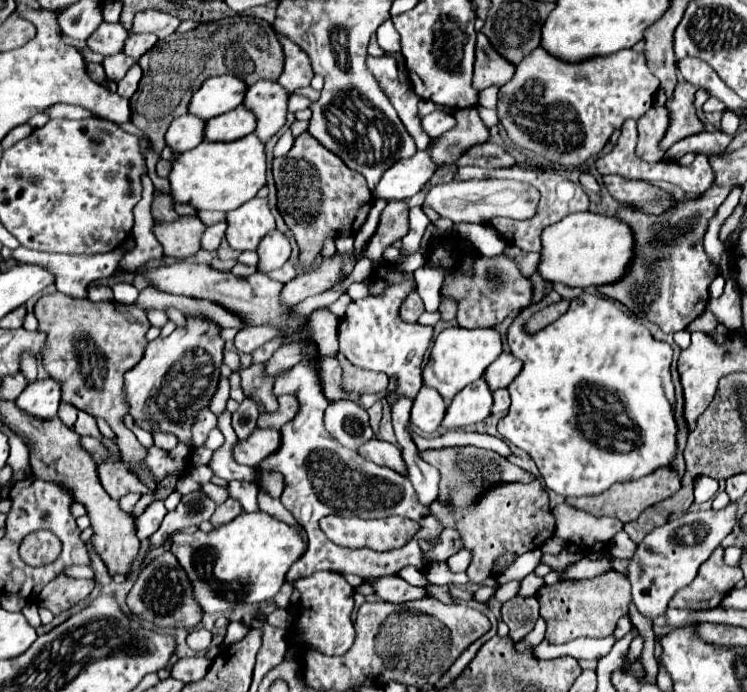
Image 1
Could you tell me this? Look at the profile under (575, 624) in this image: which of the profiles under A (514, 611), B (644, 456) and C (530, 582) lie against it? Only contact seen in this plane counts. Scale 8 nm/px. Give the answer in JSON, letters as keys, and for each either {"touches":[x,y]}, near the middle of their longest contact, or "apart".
{"A":{"touches":[538,604]},"B":"apart","C":{"touches":[538,589]}}

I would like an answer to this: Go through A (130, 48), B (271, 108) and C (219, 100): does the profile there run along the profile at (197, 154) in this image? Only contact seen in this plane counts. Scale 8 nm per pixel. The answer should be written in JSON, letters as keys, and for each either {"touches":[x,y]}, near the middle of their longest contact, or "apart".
{"A":"apart","B":{"touches":[258,137]},"C":"apart"}

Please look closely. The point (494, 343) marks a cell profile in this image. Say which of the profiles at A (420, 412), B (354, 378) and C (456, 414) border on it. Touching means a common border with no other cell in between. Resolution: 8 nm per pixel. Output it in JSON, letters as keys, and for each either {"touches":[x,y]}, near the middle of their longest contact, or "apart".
{"A":{"touches":[437,391]},"B":"apart","C":{"touches":[463,388]}}

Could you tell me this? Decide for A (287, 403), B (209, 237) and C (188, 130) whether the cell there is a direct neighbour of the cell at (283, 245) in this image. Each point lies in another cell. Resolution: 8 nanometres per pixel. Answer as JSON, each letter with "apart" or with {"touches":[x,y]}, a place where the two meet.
{"A":"apart","B":"apart","C":"apart"}

